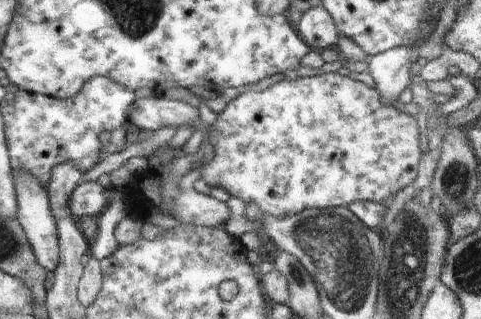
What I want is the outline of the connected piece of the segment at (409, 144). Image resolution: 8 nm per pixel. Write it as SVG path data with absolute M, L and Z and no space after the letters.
M328 72L313 77L303 77L296 81L288 81L281 77L272 79L257 87L255 90L243 92L232 100L223 111L218 113L215 130L209 134L211 142L210 157L202 167L202 179L212 187L223 187L233 197L238 197L245 203L254 202L259 206L261 215L271 214L281 217L287 214L296 214L306 209L332 209L339 206L348 206L353 202L370 201L382 203L383 200L395 195L409 183L413 183L418 172L418 163L421 151L418 141L418 127L413 117L385 105L380 93L374 88L354 81L349 76L342 76L339 72Z

